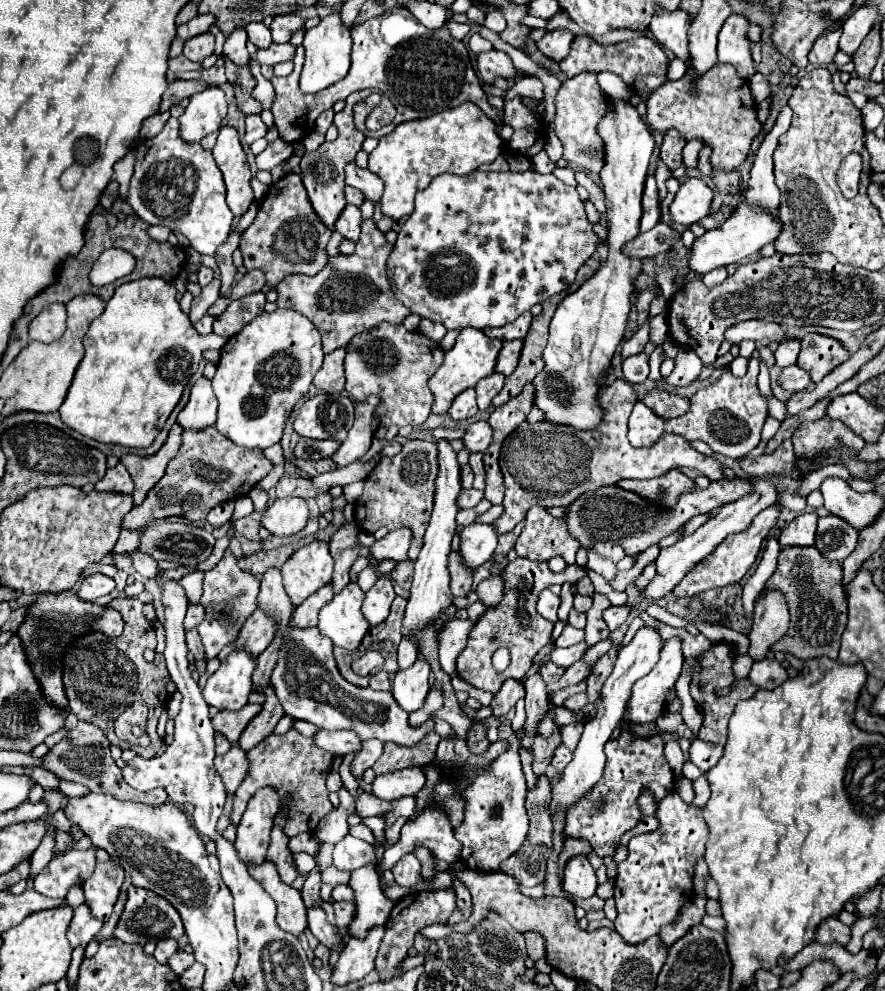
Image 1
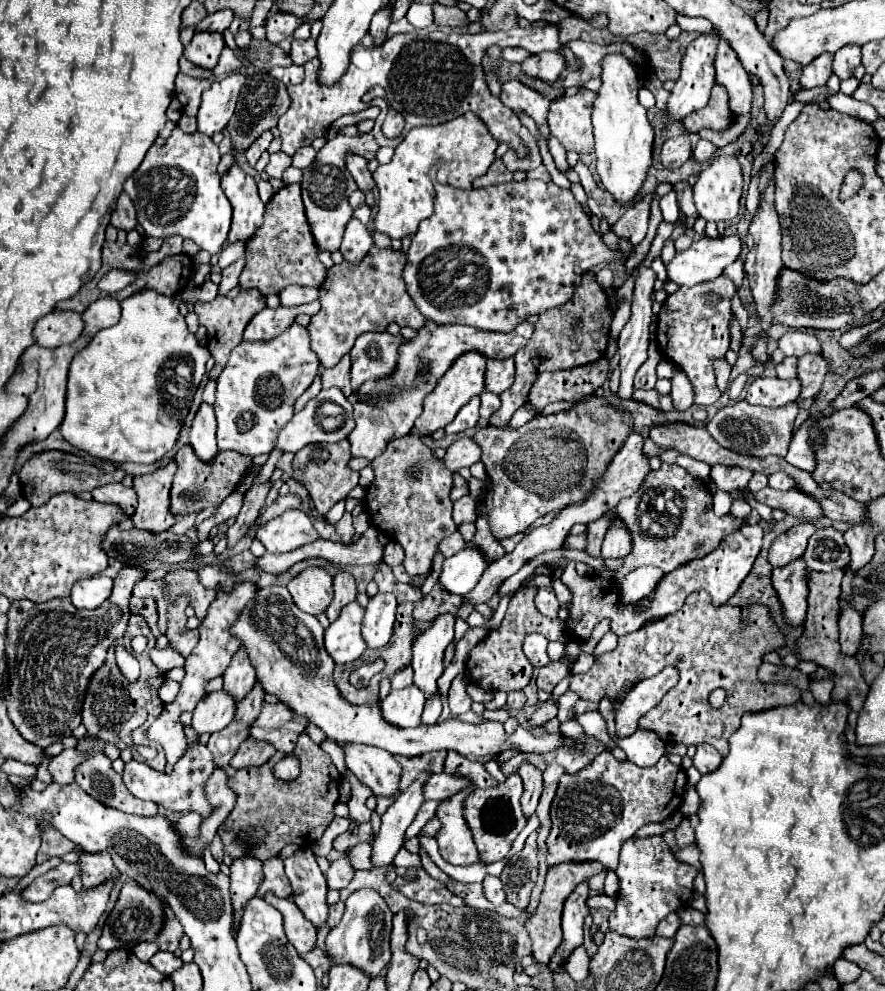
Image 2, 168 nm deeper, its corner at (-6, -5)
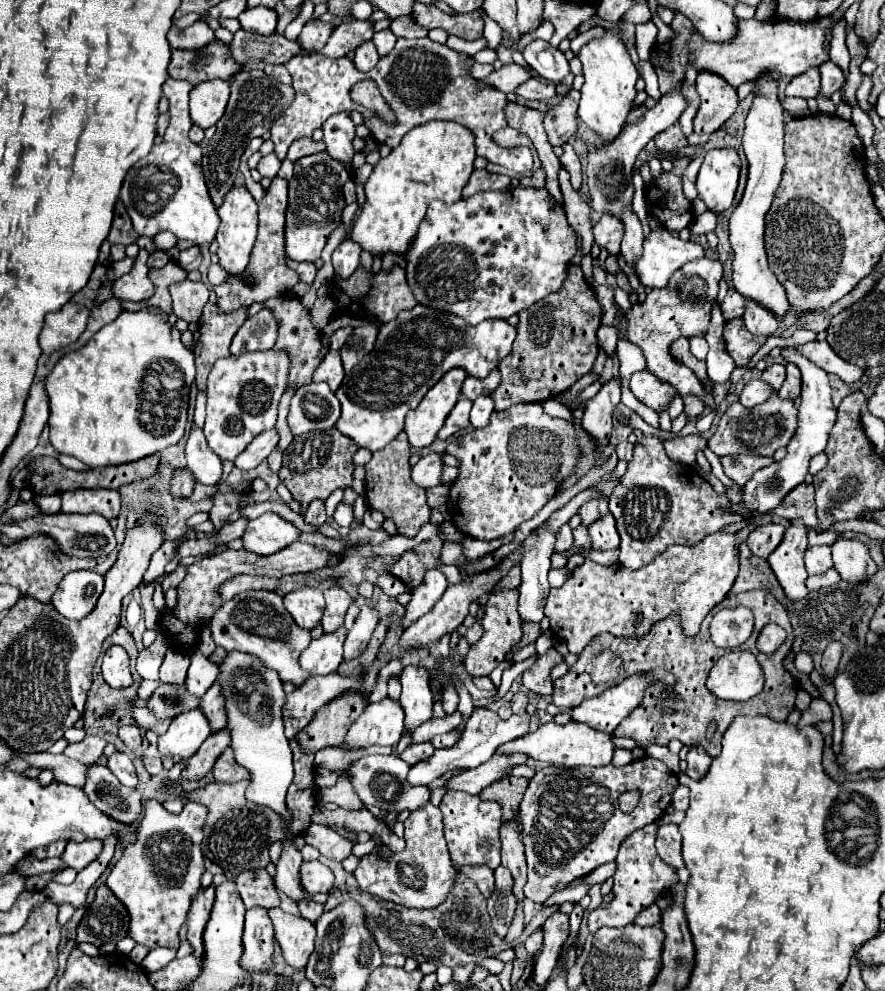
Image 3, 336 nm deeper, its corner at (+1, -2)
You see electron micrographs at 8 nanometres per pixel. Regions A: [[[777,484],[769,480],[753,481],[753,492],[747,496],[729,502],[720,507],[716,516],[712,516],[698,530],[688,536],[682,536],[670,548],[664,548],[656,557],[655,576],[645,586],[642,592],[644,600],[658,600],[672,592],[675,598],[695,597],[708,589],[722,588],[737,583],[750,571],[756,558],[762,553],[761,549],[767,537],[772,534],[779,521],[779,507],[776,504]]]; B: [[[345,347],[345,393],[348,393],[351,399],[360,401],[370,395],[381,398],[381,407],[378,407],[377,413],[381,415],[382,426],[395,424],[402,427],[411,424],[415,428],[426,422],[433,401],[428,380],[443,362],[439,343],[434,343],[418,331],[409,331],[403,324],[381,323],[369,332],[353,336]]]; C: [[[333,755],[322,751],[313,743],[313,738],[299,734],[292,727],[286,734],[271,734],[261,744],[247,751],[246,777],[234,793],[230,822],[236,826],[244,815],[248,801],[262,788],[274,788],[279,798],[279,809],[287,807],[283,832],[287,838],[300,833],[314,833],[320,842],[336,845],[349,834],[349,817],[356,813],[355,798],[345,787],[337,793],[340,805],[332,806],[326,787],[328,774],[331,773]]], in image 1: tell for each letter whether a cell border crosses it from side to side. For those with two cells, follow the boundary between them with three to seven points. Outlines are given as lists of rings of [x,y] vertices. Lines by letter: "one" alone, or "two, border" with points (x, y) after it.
A: two, border (775, 504), (764, 507), (744, 529), (724, 538), (699, 560), (671, 591)
B: one
C: two, border (335, 809), (332, 809), (317, 824), (314, 832)

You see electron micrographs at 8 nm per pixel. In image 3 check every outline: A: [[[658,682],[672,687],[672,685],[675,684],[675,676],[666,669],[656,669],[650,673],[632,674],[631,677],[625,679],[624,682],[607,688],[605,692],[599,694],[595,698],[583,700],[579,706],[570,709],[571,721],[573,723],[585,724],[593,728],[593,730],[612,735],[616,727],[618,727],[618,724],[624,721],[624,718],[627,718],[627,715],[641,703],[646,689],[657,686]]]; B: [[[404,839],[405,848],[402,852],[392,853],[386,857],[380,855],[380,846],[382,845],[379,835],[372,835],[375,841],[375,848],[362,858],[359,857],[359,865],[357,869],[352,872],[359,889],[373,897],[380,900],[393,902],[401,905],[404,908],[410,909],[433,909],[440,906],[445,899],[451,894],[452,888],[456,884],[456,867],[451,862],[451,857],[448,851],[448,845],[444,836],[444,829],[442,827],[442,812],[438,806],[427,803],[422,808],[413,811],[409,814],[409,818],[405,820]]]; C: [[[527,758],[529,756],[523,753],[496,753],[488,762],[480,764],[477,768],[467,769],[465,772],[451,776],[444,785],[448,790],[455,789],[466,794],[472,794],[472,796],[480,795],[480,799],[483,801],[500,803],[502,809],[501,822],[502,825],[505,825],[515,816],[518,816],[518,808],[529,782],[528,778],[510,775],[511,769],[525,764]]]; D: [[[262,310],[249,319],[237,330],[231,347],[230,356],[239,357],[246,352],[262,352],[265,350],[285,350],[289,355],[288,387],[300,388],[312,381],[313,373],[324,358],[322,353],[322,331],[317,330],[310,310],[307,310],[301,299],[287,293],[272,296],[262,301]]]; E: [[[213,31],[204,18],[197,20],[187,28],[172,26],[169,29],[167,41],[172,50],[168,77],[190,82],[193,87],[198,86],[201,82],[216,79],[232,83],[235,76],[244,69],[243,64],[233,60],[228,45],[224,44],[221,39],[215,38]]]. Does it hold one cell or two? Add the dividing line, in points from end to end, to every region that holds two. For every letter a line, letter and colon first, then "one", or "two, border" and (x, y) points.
A: one
B: one
C: two, border (509, 775), (488, 785), (480, 794)
D: two, border (264, 307), (270, 311), (276, 320), (277, 331), (275, 341), (271, 346), (272, 348)
E: two, border (214, 37), (211, 41), (194, 49), (172, 49)

